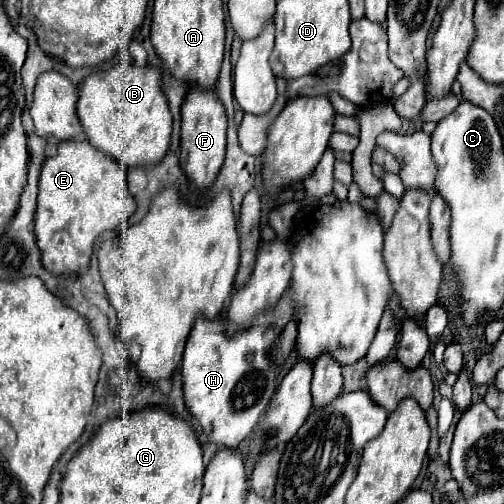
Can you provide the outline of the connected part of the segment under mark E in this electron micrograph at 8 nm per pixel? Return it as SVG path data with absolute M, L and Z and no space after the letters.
M62 141L58 145L56 155L48 157L40 181L38 181L38 209L34 217L34 233L36 243L42 255L42 265L54 275L78 275L78 271L88 269L90 255L94 251L96 239L104 231L116 229L122 221L126 221L136 211L136 201L128 191L125 167L116 163L116 159L104 155L96 147L84 141Z

